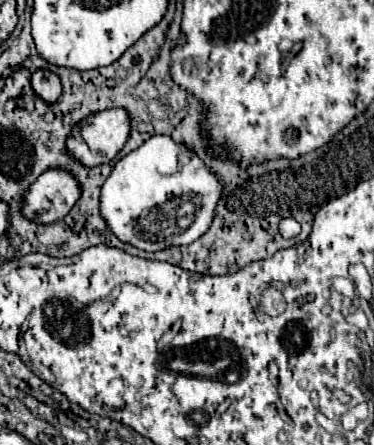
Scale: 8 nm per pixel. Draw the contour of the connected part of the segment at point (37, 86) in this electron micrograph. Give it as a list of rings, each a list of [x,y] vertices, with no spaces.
[[[36,70],[30,78],[30,84],[36,96],[42,98],[46,104],[54,104],[62,94],[60,78],[50,70]]]

